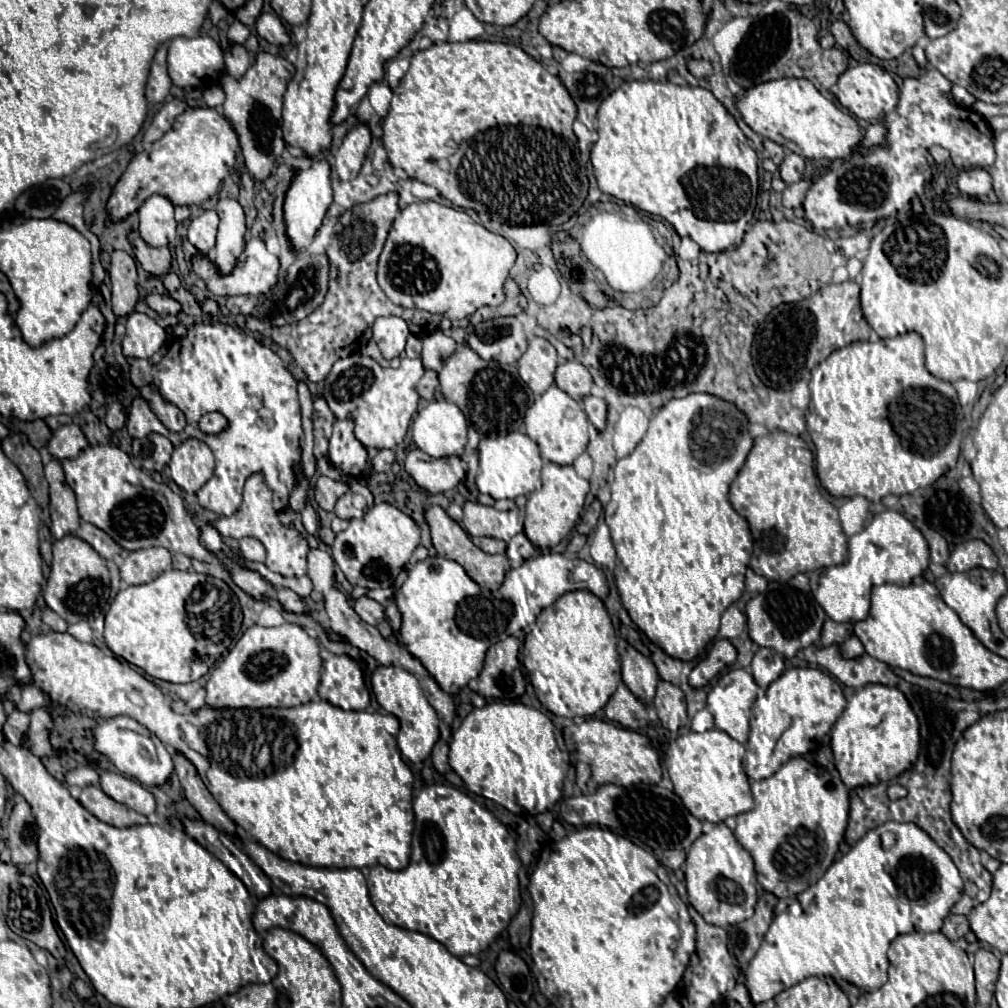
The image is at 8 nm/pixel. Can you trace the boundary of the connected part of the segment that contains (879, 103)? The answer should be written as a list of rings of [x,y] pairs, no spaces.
[[[861,63],[855,67],[849,67],[837,81],[835,89],[833,89],[837,101],[849,109],[851,115],[855,115],[857,119],[865,119],[865,121],[877,121],[881,119],[881,115],[887,115],[895,109],[897,105],[897,83],[893,81],[893,77],[879,65],[873,63]]]

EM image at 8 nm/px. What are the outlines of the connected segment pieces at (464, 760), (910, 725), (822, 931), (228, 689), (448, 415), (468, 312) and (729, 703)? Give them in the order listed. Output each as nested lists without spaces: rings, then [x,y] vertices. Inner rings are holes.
[[[487,703],[481,709],[473,709],[453,733],[449,745],[449,765],[463,779],[467,789],[475,795],[487,797],[511,813],[539,815],[553,809],[561,799],[561,787],[569,769],[569,753],[559,729],[541,711],[523,703]]]
[[[865,685],[853,693],[845,711],[831,729],[831,749],[841,781],[853,789],[893,777],[907,771],[919,753],[919,721],[909,707],[909,701],[897,687]]]
[[[889,821],[889,831],[895,831],[897,845],[885,853],[879,841],[879,831],[883,831],[883,827],[871,829],[869,831],[871,835],[863,837],[867,841],[855,843],[855,847],[851,847],[847,855],[835,861],[817,883],[799,894],[797,899],[801,905],[795,902],[773,919],[757,955],[753,957],[753,961],[745,971],[752,1005],[769,1001],[785,987],[793,987],[799,981],[813,976],[832,977],[838,985],[840,981],[847,981],[865,992],[877,990],[887,981],[887,969],[889,969],[887,949],[889,943],[899,933],[941,930],[943,919],[947,917],[951,907],[961,899],[961,891],[963,891],[963,881],[951,857],[915,823]],[[857,879],[865,879],[865,885],[857,883]]]
[[[283,623],[281,627],[261,627],[261,625],[253,625],[249,627],[243,637],[237,641],[237,645],[229,650],[229,655],[223,656],[209,670],[209,681],[205,685],[207,689],[207,697],[205,703],[209,709],[265,709],[265,707],[297,707],[303,703],[309,703],[315,695],[317,695],[317,685],[319,685],[319,671],[321,671],[321,657],[319,657],[319,643],[315,639],[311,639],[305,629],[301,629],[299,625],[291,625],[291,623]]]
[[[433,401],[417,411],[411,435],[415,445],[435,459],[461,455],[467,443],[467,421],[451,401]]]
[[[425,201],[407,205],[395,219],[379,257],[377,281],[395,305],[419,307],[455,321],[471,317],[483,305],[505,301],[503,285],[515,259],[515,247],[505,237],[475,223],[465,211]]]
[[[729,669],[719,675],[707,695],[707,709],[715,717],[715,727],[739,743],[747,743],[751,707],[757,699],[757,683],[745,669]]]

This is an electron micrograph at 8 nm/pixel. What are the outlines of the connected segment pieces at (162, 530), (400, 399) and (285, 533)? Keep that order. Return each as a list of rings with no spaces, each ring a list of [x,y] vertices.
[[[93,445],[83,449],[77,459],[65,459],[61,465],[67,485],[77,495],[81,519],[105,531],[123,549],[137,551],[145,547],[167,547],[169,551],[179,551],[191,559],[213,559],[213,555],[199,545],[199,529],[181,499],[169,493],[167,507],[165,495],[159,493],[161,485],[137,469],[121,449]]]
[[[351,355],[335,361],[323,381],[321,395],[337,419],[351,419],[355,423],[353,433],[367,449],[395,449],[403,441],[409,421],[419,407],[421,397],[415,391],[415,383],[423,371],[419,359],[403,357],[399,367],[381,367],[371,357]]]
[[[257,473],[253,477],[249,477],[249,481],[245,483],[245,491],[243,491],[243,503],[239,507],[237,513],[233,513],[231,517],[221,517],[215,523],[211,523],[217,527],[217,531],[223,537],[233,537],[233,539],[241,539],[241,537],[255,537],[263,543],[263,547],[267,549],[267,567],[283,577],[303,577],[307,575],[307,553],[309,553],[309,543],[307,539],[293,527],[287,527],[279,521],[277,511],[271,507],[271,493],[263,481],[263,477]]]

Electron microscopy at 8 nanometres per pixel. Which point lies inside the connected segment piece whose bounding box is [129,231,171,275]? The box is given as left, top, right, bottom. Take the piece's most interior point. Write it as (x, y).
(156, 260)

